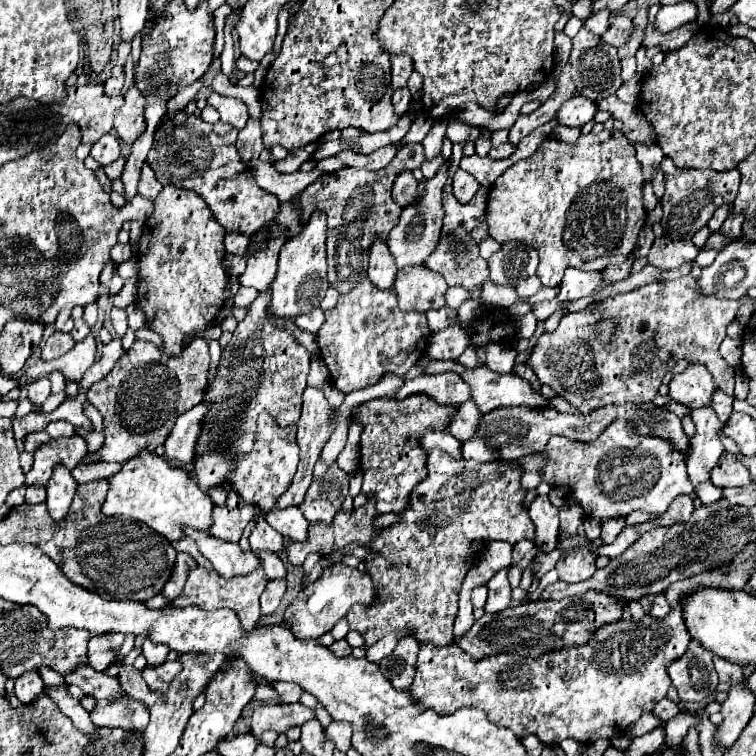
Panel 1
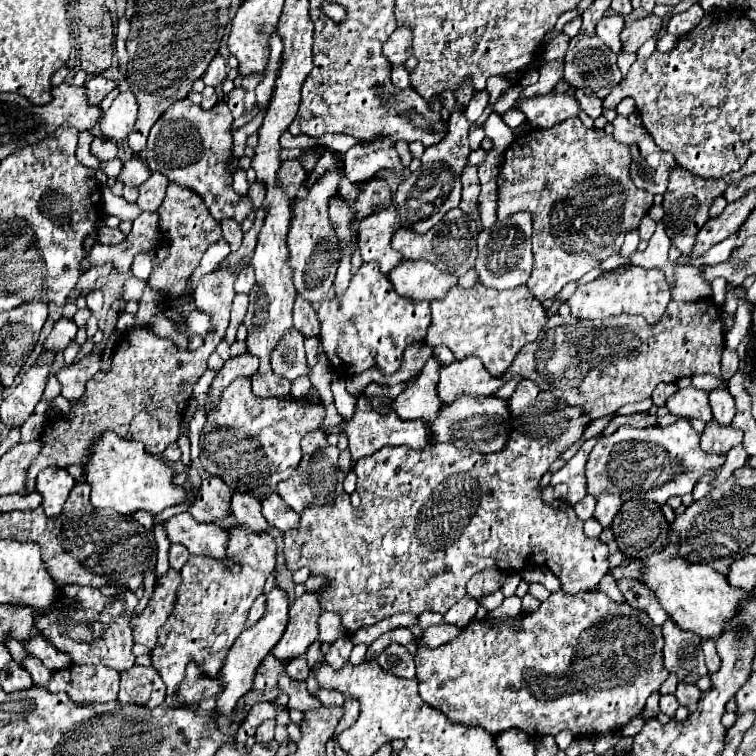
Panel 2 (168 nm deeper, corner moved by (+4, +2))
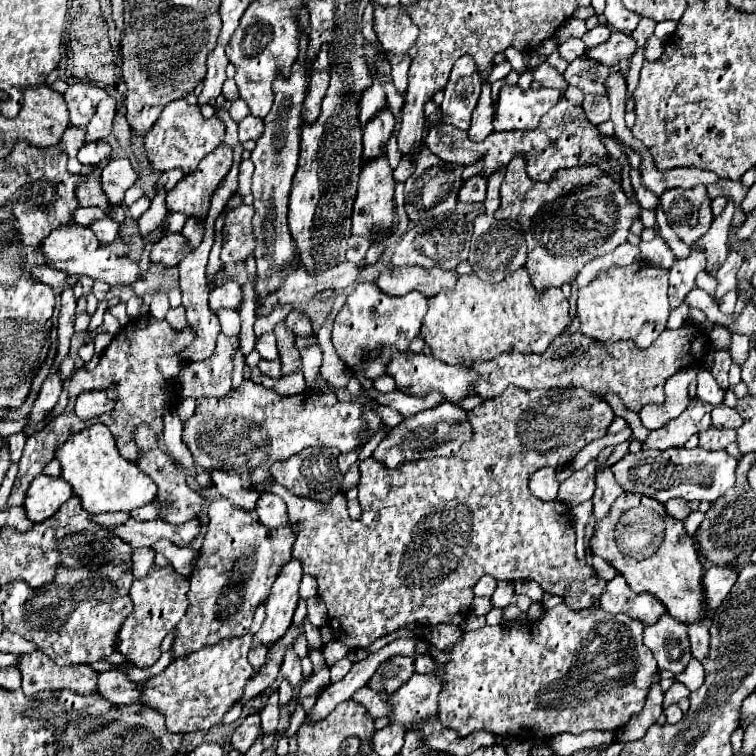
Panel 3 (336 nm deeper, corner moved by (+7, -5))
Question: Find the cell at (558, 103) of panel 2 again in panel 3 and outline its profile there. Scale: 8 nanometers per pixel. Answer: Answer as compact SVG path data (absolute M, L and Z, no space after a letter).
M503 85L499 91L493 129L495 131L529 131L559 101L559 89L527 89Z

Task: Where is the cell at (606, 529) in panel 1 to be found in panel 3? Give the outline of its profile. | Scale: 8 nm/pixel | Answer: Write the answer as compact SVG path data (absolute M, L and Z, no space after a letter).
M605 467L603 471L597 473L595 477L595 495L593 495L593 509L597 519L605 517L609 507L613 505L613 501L623 493L623 487L615 481L615 475L611 471L611 467Z

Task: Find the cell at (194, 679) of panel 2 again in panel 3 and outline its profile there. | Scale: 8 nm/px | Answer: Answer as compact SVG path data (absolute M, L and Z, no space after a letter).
M251 633L201 647L199 651L189 653L187 657L173 659L163 673L137 685L139 691L143 691L143 705L159 711L165 717L167 729L171 733L195 733L211 729L213 725L221 723L223 715L235 705L241 695L241 689L253 673L253 667L247 661L249 647Z

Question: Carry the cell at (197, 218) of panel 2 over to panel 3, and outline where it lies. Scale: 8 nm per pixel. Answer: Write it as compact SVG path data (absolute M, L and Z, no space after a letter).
M219 145L217 151L201 159L197 171L185 175L171 191L167 191L167 209L185 211L191 217L203 217L209 211L211 195L229 171L233 151Z

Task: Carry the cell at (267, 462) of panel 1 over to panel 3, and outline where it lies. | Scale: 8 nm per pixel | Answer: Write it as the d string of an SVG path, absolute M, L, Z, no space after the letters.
M251 379L243 381L243 385L231 391L225 397L203 397L197 399L197 409L191 419L183 425L183 443L189 447L193 459L203 469L221 467L223 471L237 471L245 487L251 489L251 483L273 483L269 475L269 467L279 459L289 459L297 451L305 447L339 447L341 453L355 451L359 453L363 445L359 445L359 433L365 427L365 419L361 419L361 403L341 403L335 393L315 393L305 391L297 395L279 395L275 389L267 389Z

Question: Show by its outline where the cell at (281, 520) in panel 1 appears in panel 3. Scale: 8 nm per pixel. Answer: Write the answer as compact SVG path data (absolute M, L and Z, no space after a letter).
M265 493L265 495L259 497L257 515L259 515L261 523L265 523L267 527L279 527L281 523L287 521L285 503L273 493Z

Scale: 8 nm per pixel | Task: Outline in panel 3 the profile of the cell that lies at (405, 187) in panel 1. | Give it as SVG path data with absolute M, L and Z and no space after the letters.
M385 105L369 123L365 125L363 131L363 159L371 159L373 155L381 155L385 149L385 143L395 127L395 117L389 105Z

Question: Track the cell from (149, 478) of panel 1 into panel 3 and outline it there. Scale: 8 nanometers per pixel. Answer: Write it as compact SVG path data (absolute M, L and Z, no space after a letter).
M93 423L69 437L57 450L55 458L61 464L61 477L73 487L73 493L81 499L87 513L131 511L151 503L157 493L157 485L151 477L119 455L117 447L113 447L113 435L103 423Z

